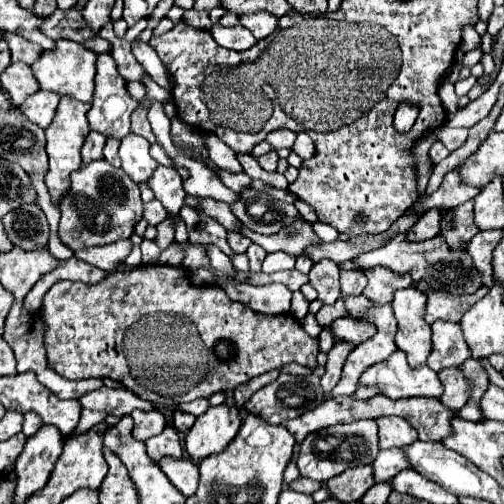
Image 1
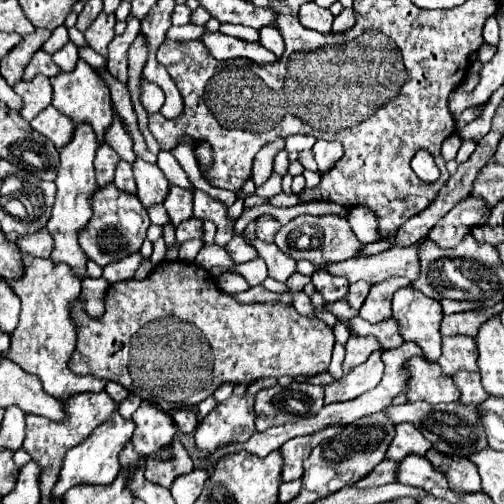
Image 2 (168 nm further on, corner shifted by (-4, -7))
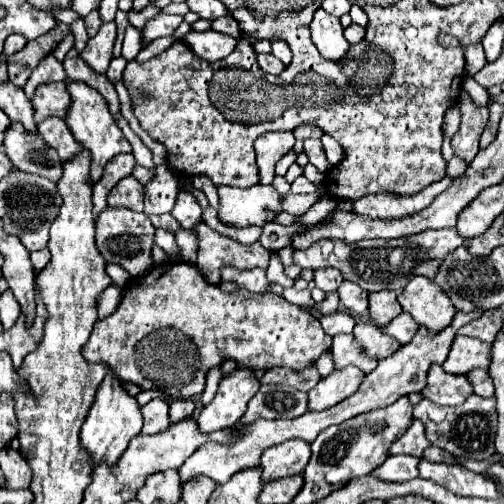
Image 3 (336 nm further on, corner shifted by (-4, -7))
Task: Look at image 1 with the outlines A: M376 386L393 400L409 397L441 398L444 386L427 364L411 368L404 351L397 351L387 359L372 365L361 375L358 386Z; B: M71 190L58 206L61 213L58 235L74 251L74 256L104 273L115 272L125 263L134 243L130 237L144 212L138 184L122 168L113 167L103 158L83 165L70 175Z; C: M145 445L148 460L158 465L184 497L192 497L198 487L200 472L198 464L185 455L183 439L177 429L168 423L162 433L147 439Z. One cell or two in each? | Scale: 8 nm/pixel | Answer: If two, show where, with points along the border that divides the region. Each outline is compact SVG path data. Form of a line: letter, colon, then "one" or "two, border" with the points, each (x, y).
A: one
B: two, border (129, 239), (123, 238), (114, 243), (98, 247), (85, 247), (74, 252)
C: two, border (186, 456), (179, 459), (165, 456), (157, 464)

